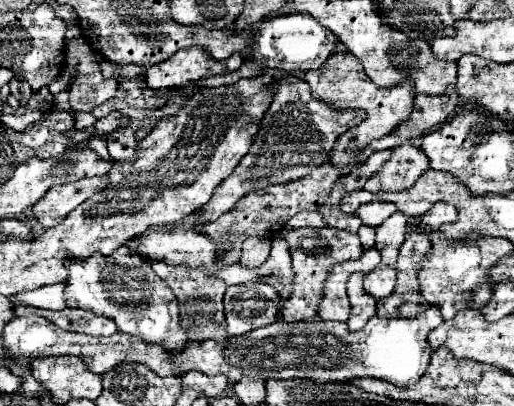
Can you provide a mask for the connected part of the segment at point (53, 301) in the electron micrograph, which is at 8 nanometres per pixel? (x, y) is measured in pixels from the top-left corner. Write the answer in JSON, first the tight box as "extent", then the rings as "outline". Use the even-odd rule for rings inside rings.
{"extent":[16,283,66,309],"outline":[[[56,283],[56,285],[44,285],[44,287],[38,287],[34,291],[22,291],[16,295],[16,299],[20,303],[26,303],[26,305],[34,305],[34,307],[42,307],[42,309],[64,309],[66,307],[66,301],[64,301],[64,295],[62,295],[62,283]]]}

